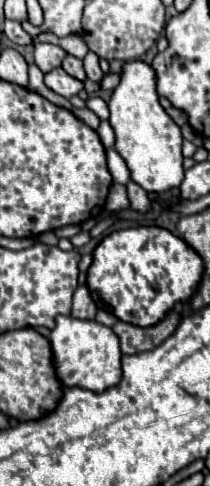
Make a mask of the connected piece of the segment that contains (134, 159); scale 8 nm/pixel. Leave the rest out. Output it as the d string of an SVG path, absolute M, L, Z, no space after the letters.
M135 60L123 66L121 82L109 100L109 124L115 130L115 150L125 160L131 180L147 192L165 192L183 182L183 154L181 130L167 116L157 100L155 70L149 64Z

